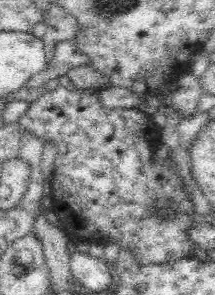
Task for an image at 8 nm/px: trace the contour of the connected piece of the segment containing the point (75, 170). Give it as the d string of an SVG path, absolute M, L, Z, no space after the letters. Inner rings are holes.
M58 86L54 91L44 93L39 97L36 97L31 104L28 104L28 109L24 111L24 115L19 119L19 132L21 131L30 131L38 138L42 138L44 143L49 141L55 141L59 152L55 157L55 168L53 170L52 178L52 190L51 196L54 198L52 202L52 210L58 214L58 219L62 220L62 223L58 224L64 229L66 229L67 235L78 238L80 241L89 241L89 242L104 242L109 239L115 239L119 241L120 249L130 248L136 258L144 264L151 263L160 263L167 262L190 256L190 249L192 246L192 241L188 237L186 230L192 225L198 217L193 212L193 203L189 199L188 194L184 191L183 181L181 181L180 176L176 173L173 163L167 160L158 160L155 163L150 162L152 158L154 149L160 144L160 134L162 129L156 126L152 118L143 115L142 113L135 111L134 109L125 109L119 108L111 111L106 111L100 105L98 101L98 92L99 90L76 90L75 92L66 91L62 86Z

